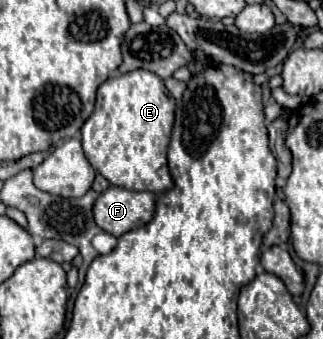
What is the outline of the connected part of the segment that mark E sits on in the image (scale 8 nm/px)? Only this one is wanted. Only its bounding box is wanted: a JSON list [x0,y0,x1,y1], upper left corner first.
[81,70,175,192]

